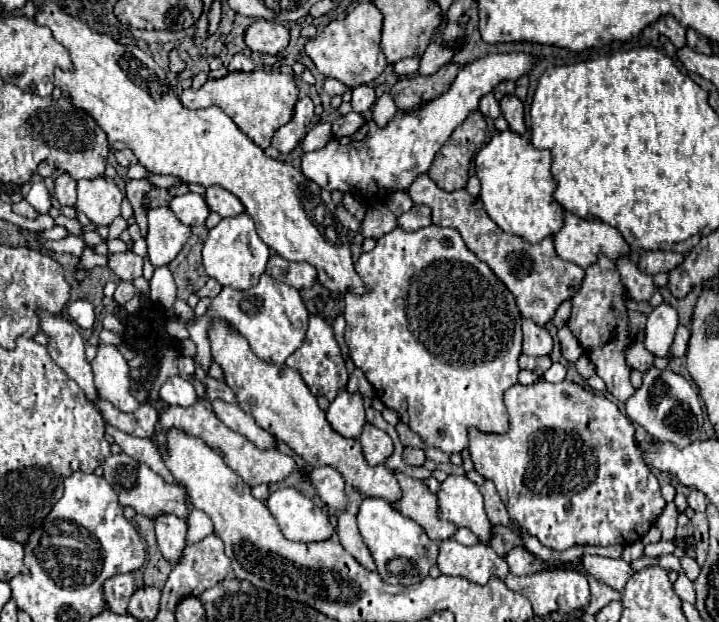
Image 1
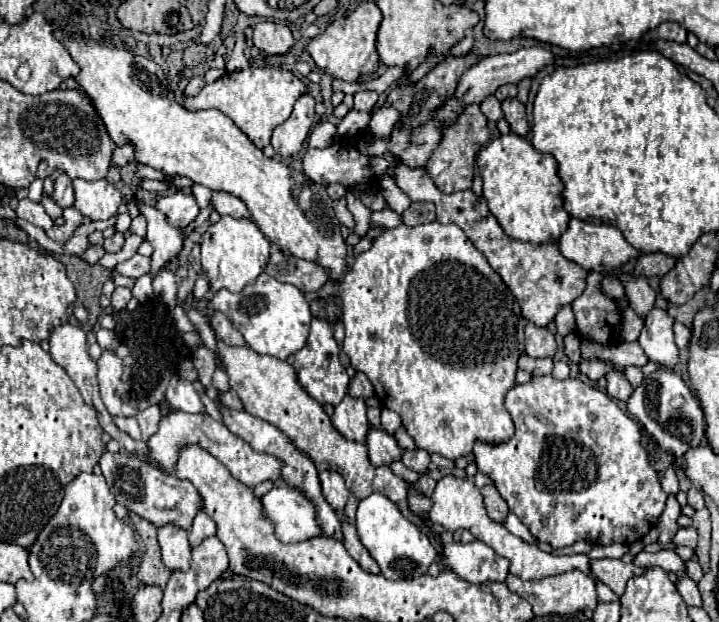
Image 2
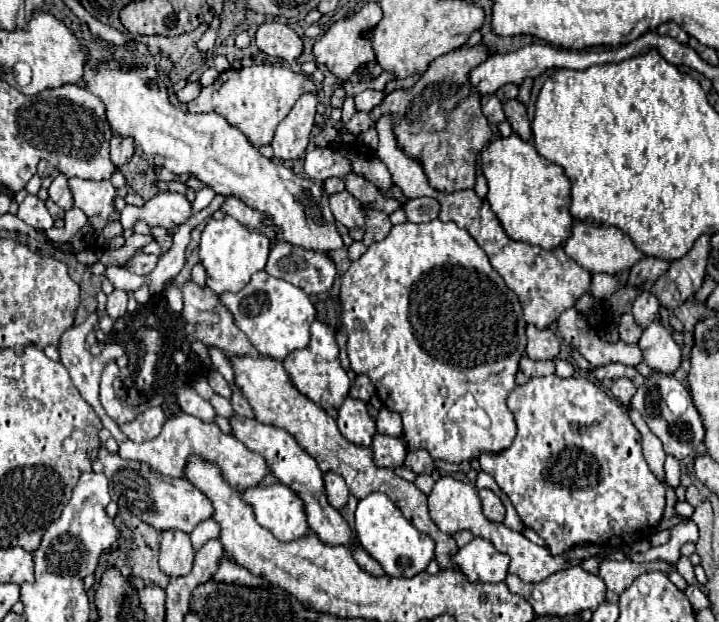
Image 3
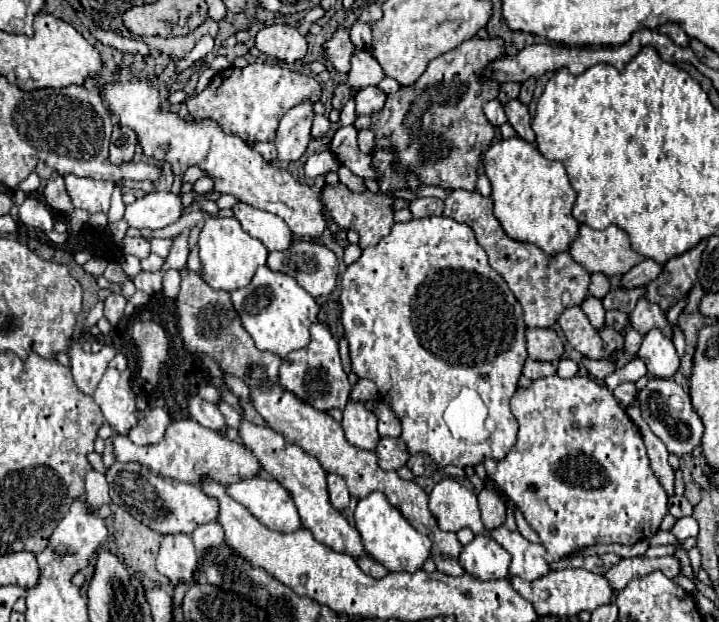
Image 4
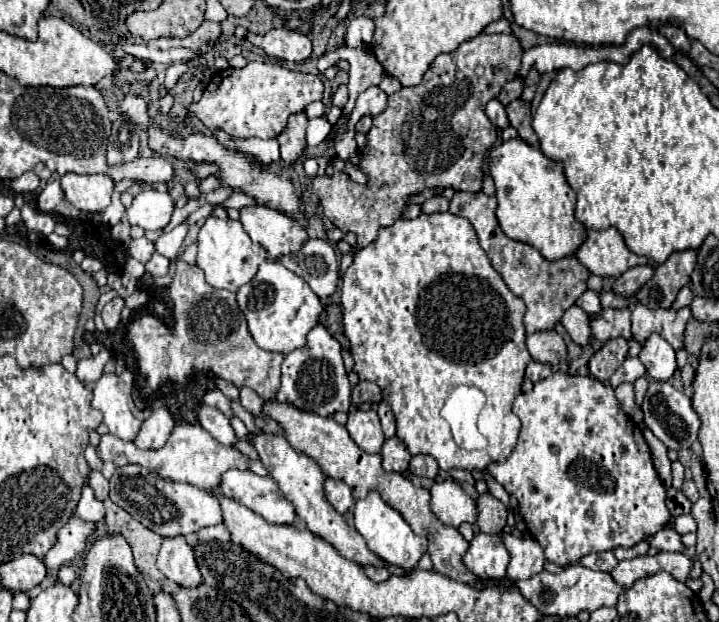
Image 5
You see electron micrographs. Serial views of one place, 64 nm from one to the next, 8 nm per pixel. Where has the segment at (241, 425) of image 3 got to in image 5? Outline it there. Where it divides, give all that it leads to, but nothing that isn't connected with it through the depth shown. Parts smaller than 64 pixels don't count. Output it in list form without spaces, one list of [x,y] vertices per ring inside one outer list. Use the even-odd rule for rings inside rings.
[[[258,434],[258,436],[252,436],[252,438],[254,438],[252,446],[258,450],[258,454],[262,458],[262,464],[266,466],[266,470],[270,472],[270,476],[274,478],[274,482],[278,484],[278,488],[282,490],[282,494],[294,504],[298,518],[310,528],[310,532],[322,536],[344,558],[354,560],[360,566],[384,566],[384,568],[388,568],[390,574],[396,574],[396,576],[408,574],[406,568],[396,568],[396,566],[384,564],[384,560],[380,560],[376,554],[372,554],[368,550],[368,546],[366,546],[366,540],[356,532],[356,528],[350,528],[344,522],[344,518],[326,502],[326,498],[324,498],[324,474],[322,474],[322,470],[318,468],[318,464],[312,458],[296,452],[288,444],[288,440],[284,436]]]

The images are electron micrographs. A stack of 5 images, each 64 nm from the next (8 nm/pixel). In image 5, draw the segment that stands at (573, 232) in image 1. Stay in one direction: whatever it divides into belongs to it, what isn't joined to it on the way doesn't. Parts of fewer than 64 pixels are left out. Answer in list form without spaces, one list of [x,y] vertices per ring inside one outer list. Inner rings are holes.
[[[616,228],[608,230],[588,230],[586,242],[578,248],[576,258],[596,276],[612,276],[618,278],[626,270],[648,264],[648,258],[632,254],[626,244],[622,234]]]

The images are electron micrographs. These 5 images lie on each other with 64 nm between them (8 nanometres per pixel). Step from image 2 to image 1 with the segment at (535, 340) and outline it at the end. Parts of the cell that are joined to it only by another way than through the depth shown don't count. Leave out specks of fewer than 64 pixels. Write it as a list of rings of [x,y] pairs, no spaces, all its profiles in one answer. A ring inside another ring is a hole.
[[[524,320],[524,354],[528,356],[548,356],[552,352],[552,336],[544,326],[538,326],[532,320]]]

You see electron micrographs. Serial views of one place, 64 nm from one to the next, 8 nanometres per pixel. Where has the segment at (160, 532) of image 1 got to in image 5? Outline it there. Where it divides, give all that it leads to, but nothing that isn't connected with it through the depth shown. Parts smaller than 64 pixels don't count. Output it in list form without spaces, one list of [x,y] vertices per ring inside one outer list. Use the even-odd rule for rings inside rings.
[[[184,536],[164,538],[158,554],[158,568],[162,574],[166,574],[168,580],[176,582],[182,588],[196,588],[202,584],[192,546]]]

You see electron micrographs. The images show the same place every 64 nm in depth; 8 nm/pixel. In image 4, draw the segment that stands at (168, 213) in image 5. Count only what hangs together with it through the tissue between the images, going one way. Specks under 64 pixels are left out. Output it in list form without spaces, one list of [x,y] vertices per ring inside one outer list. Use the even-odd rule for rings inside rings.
[[[148,192],[136,198],[134,204],[126,206],[126,220],[134,228],[158,230],[174,224],[180,218],[180,196],[172,192]]]

